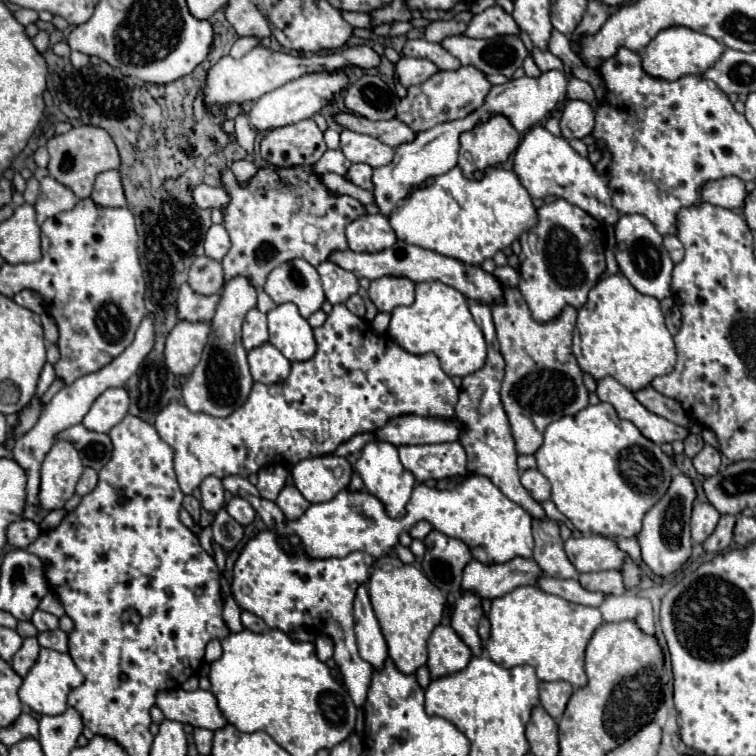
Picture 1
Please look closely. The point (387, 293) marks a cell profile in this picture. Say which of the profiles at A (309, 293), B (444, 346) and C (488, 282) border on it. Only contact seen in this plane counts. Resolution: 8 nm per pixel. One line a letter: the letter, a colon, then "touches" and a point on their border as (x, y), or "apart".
A: apart
B: touches (406, 305)
C: touches (395, 275)

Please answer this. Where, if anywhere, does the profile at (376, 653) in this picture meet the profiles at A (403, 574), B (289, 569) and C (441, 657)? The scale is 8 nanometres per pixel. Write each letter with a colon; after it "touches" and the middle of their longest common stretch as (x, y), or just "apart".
A: touches (377, 620)
B: touches (354, 631)
C: apart

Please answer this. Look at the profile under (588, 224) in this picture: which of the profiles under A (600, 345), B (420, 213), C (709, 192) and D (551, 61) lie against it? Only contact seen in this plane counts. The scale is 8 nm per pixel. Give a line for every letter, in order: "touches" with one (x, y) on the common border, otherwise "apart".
A: touches (587, 296)
B: touches (532, 227)
C: apart
D: apart

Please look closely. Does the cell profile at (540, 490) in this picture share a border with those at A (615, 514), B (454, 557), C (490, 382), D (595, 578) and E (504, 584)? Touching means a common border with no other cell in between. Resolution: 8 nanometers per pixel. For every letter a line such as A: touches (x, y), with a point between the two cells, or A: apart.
A: touches (547, 481)
B: apart
C: touches (527, 489)
D: apart
E: apart

